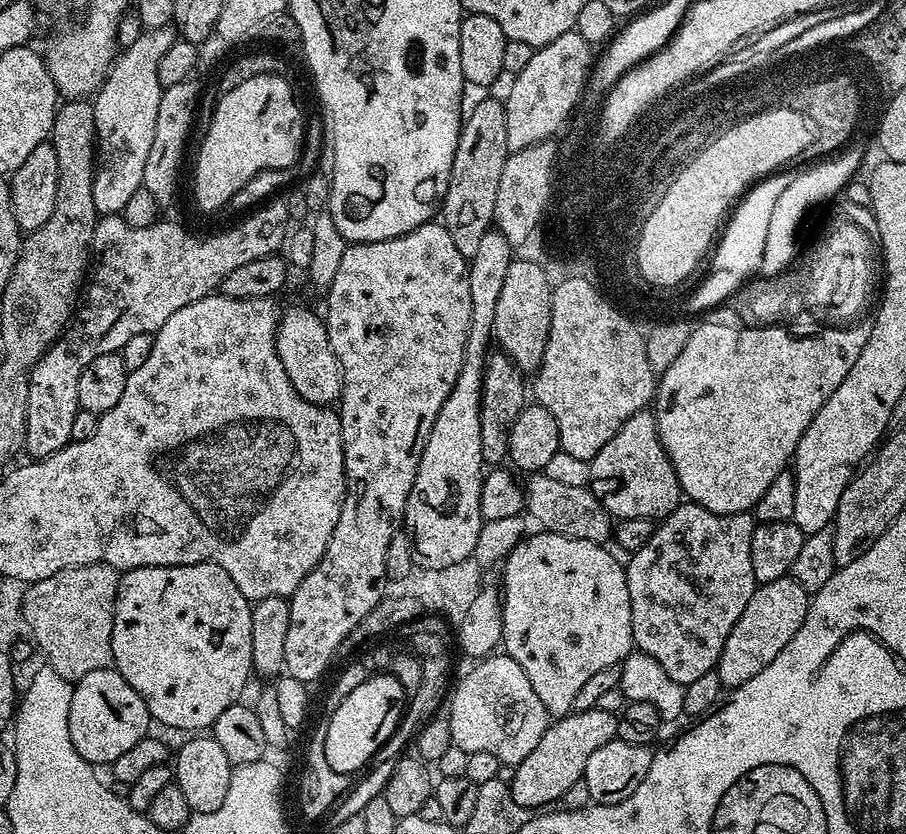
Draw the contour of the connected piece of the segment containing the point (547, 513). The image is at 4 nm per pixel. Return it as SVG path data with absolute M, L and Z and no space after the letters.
M543 474L529 475L523 481L522 487L527 515L532 520L536 519L541 529L557 532L570 538L589 540L595 544L604 544L607 536L609 539L613 535L614 518L605 510L591 488L566 486L563 482L558 482L555 478Z

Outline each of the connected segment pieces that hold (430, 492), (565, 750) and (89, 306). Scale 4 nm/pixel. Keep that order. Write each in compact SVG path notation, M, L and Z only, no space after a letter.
M490 230L482 234L478 242L478 251L468 260L468 277L470 278L470 330L466 334L466 350L462 358L462 370L458 374L458 382L454 382L454 390L450 390L450 398L442 402L442 410L438 410L438 418L434 418L434 426L430 430L430 438L422 450L422 458L418 462L418 474L414 478L414 486L410 490L410 498L404 507L403 531L408 533L408 541L412 544L412 555L415 563L428 570L454 566L464 559L473 558L479 531L485 524L482 506L482 482L486 465L482 458L482 430L480 429L480 403L482 402L482 378L484 363L490 355L490 347L494 340L494 310L498 310L498 298L502 295L502 285L506 283L506 270L510 270L514 259L514 245L506 242L501 232Z
M597 707L581 712L571 711L567 716L553 719L538 746L534 746L534 750L530 750L530 754L526 754L526 758L516 765L514 782L510 786L514 802L518 802L518 806L544 810L550 802L562 798L574 782L584 779L590 754L606 746L606 742L617 739L617 719L617 713Z
M280 198L273 204L250 213L233 228L216 232L213 236L195 236L182 225L164 219L157 219L150 226L130 226L130 222L126 222L120 214L104 214L97 219L96 229L92 231L90 275L87 277L82 299L68 327L56 339L56 343L48 345L44 357L33 366L32 373L28 376L28 425L24 443L29 457L43 458L72 443L70 426L74 426L76 413L81 411L78 402L78 378L82 370L86 370L86 366L90 366L90 362L98 358L98 354L119 352L137 334L154 334L164 325L166 318L174 314L174 310L182 310L182 306L190 306L190 302L198 302L213 295L226 274L230 274L238 266L254 262L254 258L277 255L285 247L290 231L287 206Z

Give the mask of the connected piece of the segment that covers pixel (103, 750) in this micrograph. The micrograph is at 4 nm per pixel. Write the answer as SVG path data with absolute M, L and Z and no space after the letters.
M115 667L93 670L86 678L75 681L70 702L70 738L74 742L74 750L89 765L104 764L110 766L121 755L130 750L138 741L149 735L150 717L146 702L122 678Z

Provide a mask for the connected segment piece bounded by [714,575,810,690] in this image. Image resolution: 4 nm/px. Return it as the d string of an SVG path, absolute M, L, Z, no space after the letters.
M791 575L757 586L754 594L750 594L750 602L746 602L746 610L742 610L742 618L734 622L734 630L730 630L726 646L722 646L722 654L714 669L721 685L731 690L742 686L742 682L750 682L754 674L766 670L766 666L770 666L770 662L782 654L782 646L786 646L790 638L798 634L808 613L809 603L809 592L802 590L800 583L793 580Z

